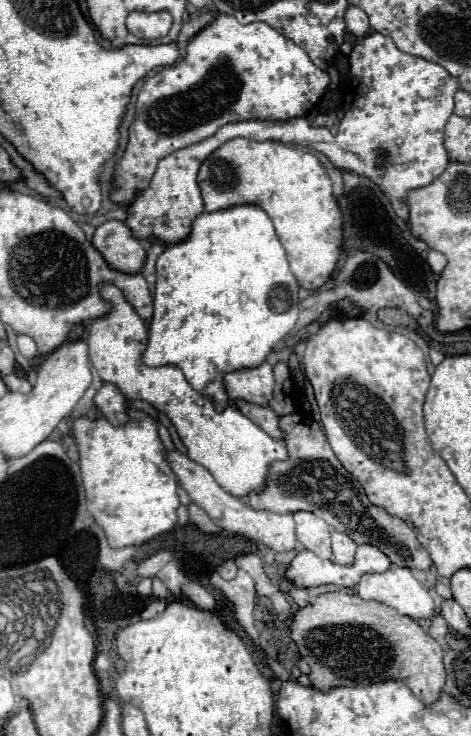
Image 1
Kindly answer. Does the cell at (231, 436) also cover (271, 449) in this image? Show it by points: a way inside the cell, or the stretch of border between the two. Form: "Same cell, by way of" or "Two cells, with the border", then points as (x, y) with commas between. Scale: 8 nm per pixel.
Same cell, by way of (252, 439)

